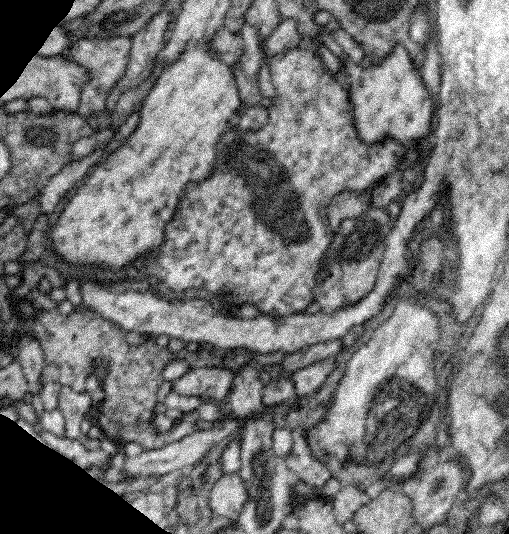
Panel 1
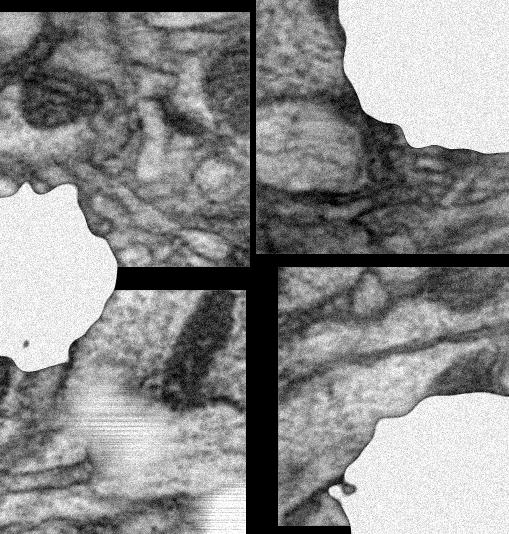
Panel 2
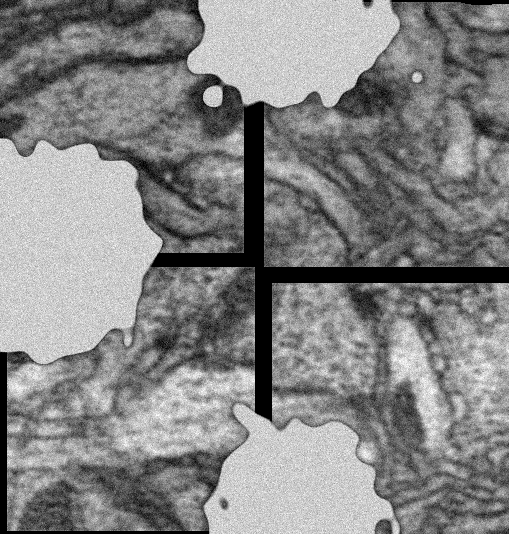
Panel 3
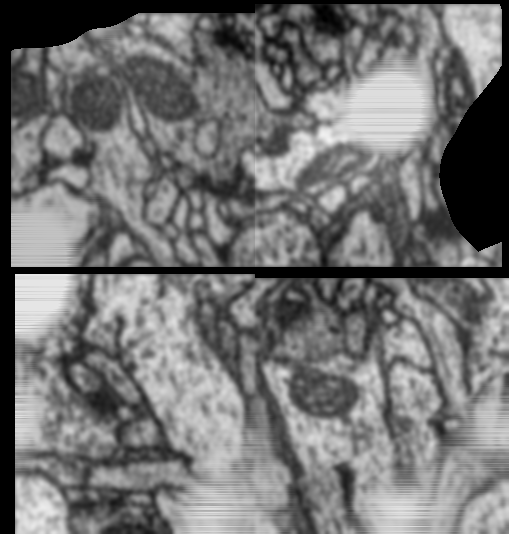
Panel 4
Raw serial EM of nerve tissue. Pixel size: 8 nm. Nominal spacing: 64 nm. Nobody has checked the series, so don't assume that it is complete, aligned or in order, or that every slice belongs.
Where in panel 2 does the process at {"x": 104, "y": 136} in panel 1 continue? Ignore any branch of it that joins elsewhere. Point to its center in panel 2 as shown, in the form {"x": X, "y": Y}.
{"x": 298, "y": 214}

